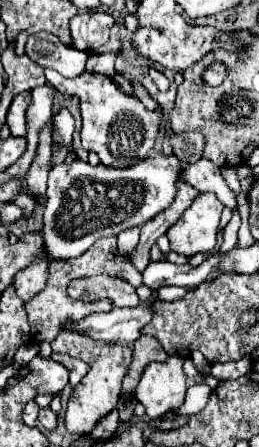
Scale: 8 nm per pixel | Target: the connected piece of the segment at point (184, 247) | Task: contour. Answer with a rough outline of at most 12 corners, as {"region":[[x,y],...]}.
{"region":[[199,195],[169,227],[171,251],[193,257],[217,245],[223,205]]}

